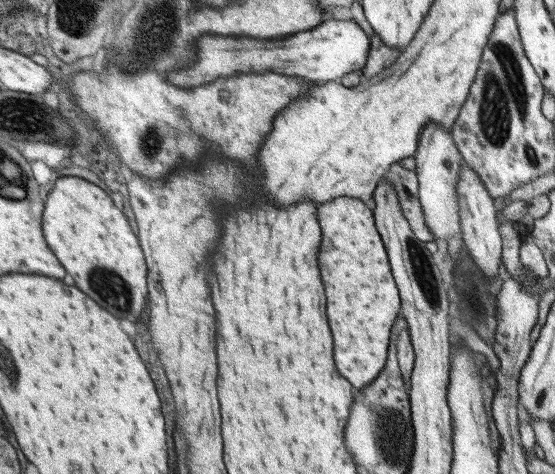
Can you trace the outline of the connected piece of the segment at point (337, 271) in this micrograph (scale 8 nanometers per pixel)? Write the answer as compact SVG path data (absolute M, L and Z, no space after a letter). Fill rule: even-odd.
M337 196L317 206L319 224L323 224L319 272L323 272L323 284L327 284L327 316L331 316L331 332L335 332L335 364L356 389L373 381L385 365L391 326L399 312L385 250L373 228L371 210L363 204L355 198Z

